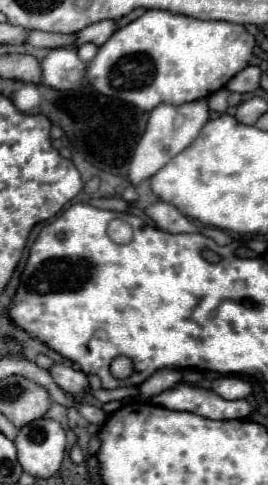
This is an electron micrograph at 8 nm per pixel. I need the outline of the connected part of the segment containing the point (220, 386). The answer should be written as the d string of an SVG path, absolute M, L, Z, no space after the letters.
M219 376L211 382L211 390L215 390L225 400L237 400L247 398L251 394L251 382L249 378L241 376Z

